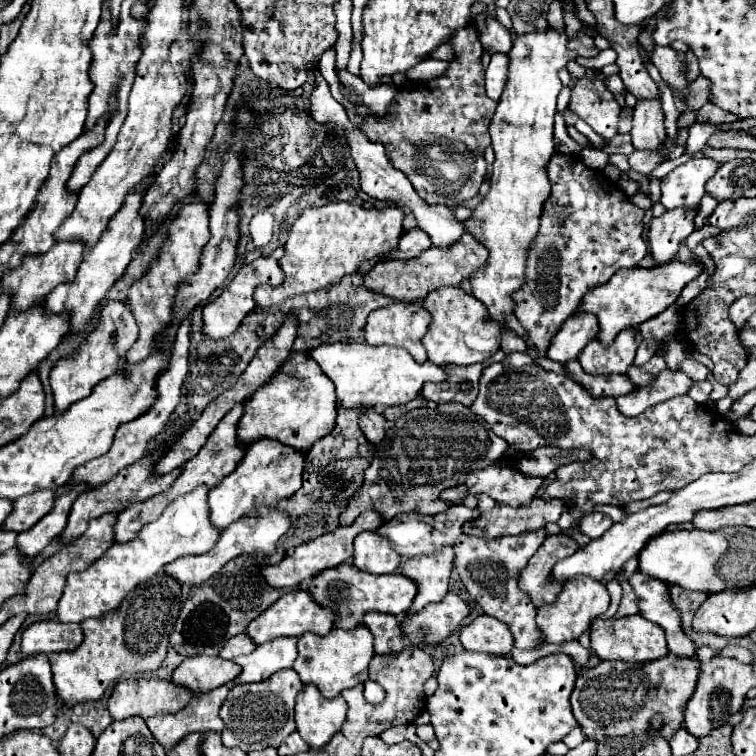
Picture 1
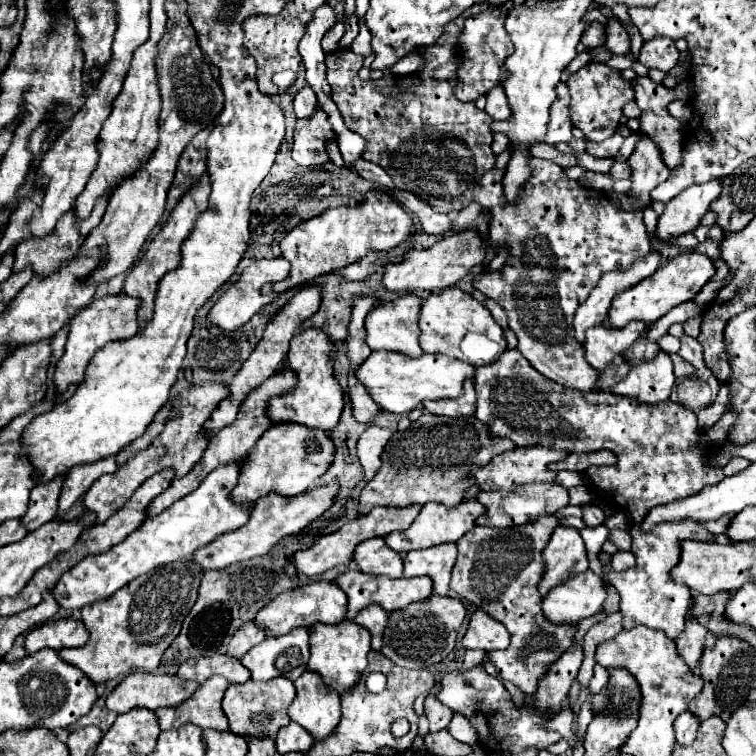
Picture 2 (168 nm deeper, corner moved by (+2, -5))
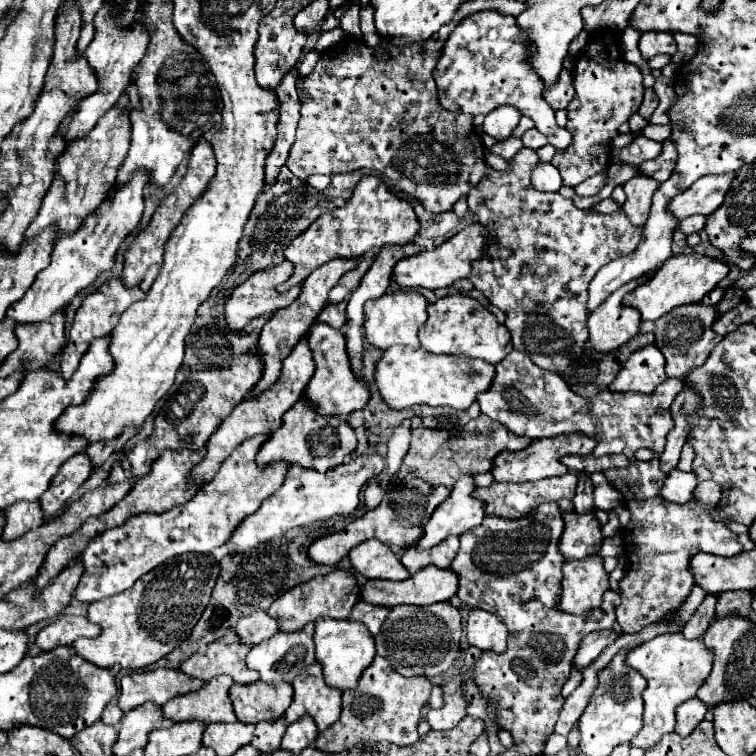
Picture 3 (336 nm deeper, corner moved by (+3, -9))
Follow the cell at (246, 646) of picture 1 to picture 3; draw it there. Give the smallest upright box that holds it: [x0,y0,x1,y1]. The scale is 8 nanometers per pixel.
[236,611,278,645]

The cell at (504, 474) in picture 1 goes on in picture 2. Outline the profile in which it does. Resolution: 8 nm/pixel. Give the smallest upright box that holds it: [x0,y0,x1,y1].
[475,447,569,491]

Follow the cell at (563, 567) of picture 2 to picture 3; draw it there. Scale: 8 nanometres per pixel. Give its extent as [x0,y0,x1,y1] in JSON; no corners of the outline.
[558,513,602,561]

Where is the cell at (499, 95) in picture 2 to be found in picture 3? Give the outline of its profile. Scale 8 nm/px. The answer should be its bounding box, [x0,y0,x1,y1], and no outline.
[484,107,520,141]

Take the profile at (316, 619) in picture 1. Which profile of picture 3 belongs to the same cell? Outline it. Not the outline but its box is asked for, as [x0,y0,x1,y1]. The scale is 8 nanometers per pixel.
[268,569,360,631]

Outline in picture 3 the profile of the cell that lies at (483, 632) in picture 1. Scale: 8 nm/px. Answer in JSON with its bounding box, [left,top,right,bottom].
[466,609,508,651]

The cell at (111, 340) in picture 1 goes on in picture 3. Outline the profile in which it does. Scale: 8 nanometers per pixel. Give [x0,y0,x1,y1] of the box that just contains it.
[60,279,146,379]

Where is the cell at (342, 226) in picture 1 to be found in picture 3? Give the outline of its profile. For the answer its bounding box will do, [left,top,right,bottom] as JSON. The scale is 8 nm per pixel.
[278,177,420,293]

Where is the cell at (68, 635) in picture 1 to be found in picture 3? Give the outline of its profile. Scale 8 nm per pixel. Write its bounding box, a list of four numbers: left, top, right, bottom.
[36,615,100,651]

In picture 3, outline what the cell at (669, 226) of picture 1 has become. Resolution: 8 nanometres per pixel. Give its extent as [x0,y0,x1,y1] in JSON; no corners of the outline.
[668,173,734,219]

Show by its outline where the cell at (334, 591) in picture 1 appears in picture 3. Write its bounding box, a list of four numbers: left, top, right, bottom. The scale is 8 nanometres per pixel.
[360,567,458,607]

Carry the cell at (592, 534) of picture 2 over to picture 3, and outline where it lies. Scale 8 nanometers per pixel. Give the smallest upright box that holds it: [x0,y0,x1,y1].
[601,510,620,536]

